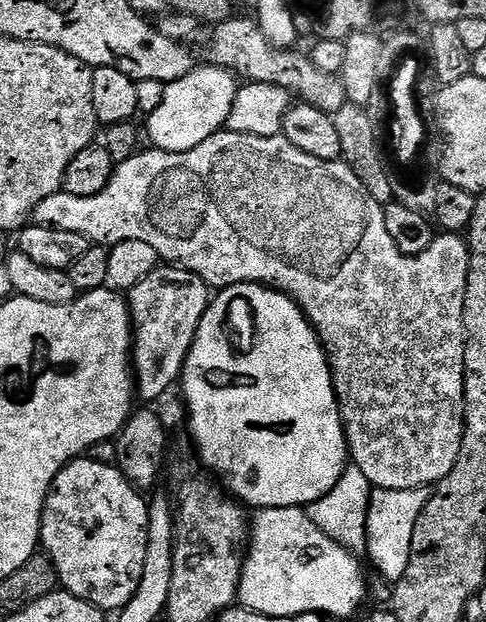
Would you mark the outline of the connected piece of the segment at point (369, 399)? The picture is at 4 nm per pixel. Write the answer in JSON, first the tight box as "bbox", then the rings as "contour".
{"bbox":[32,129,469,490],"contour":[[[222,129],[215,132],[211,137],[207,137],[207,141],[203,141],[203,145],[195,145],[195,149],[187,149],[183,153],[167,153],[166,151],[154,149],[133,155],[127,161],[116,164],[107,189],[103,189],[103,193],[95,193],[95,197],[75,197],[62,189],[56,195],[47,197],[47,201],[39,201],[39,205],[33,211],[32,222],[38,227],[58,227],[60,231],[79,233],[83,237],[87,237],[90,244],[93,245],[112,245],[122,243],[123,241],[143,241],[146,245],[151,245],[151,249],[155,249],[157,256],[164,260],[166,264],[181,267],[185,271],[195,273],[211,289],[234,287],[240,283],[261,283],[265,287],[281,291],[289,299],[296,301],[301,312],[309,319],[309,324],[315,329],[319,341],[325,346],[325,356],[329,359],[329,368],[333,370],[333,388],[337,394],[337,404],[341,406],[341,420],[345,426],[345,440],[349,442],[349,458],[352,466],[360,469],[363,472],[363,477],[367,477],[370,488],[379,490],[429,489],[439,481],[443,481],[443,477],[447,477],[447,473],[451,473],[451,469],[455,469],[455,461],[459,457],[459,449],[463,445],[463,437],[465,436],[465,326],[463,325],[463,301],[467,293],[467,273],[469,272],[468,242],[460,234],[441,233],[434,238],[431,249],[427,249],[418,255],[405,255],[397,248],[395,241],[391,241],[391,233],[387,233],[384,206],[379,201],[375,201],[375,197],[371,197],[371,193],[367,193],[367,189],[363,189],[363,181],[359,181],[359,177],[355,177],[353,170],[344,161],[335,163],[319,161],[319,157],[311,157],[311,153],[303,153],[303,149],[295,149],[295,145],[291,145],[291,141],[287,141],[284,134],[276,135],[275,137],[255,137],[247,133],[235,133],[228,129]]]}

